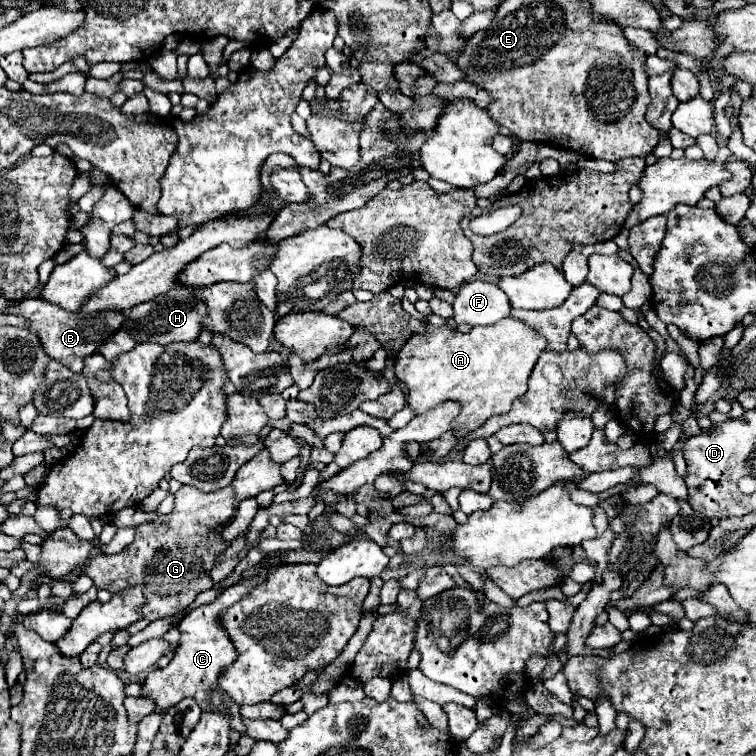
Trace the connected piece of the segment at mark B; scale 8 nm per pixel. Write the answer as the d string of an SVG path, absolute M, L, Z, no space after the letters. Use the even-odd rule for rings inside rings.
M25 298L17 306L11 308L13 314L21 314L27 320L31 320L29 330L35 332L41 338L41 344L45 344L45 350L49 356L53 356L57 362L65 364L73 372L83 370L83 360L97 352L97 348L107 342L115 332L121 330L125 324L125 312L123 310L101 310L93 314L85 312L69 312L53 302L47 302L43 298Z

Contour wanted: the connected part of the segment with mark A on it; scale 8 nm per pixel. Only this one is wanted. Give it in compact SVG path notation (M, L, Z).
M513 316L487 328L473 328L467 334L459 334L459 330L449 324L427 324L423 334L413 334L405 342L395 362L395 372L405 380L409 388L407 402L417 414L441 404L441 400L459 400L463 408L453 420L453 430L457 438L463 438L485 424L487 418L511 410L513 400L527 392L529 374L545 348L545 336Z

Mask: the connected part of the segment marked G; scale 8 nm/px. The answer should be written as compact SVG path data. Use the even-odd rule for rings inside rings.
M263 448L249 464L245 464L245 468L241 468L241 472L237 472L233 484L219 492L207 494L193 486L181 486L175 492L175 508L171 514L137 526L137 536L131 546L119 554L93 556L83 574L87 574L97 588L105 588L111 594L121 592L129 584L143 584L143 592L149 596L149 604L145 604L147 620L165 618L187 608L193 604L197 594L213 588L209 572L213 568L213 560L225 550L225 544L209 544L213 534L217 534L221 526L237 514L237 506L245 498L283 484L281 468L283 464L273 462L269 450Z

